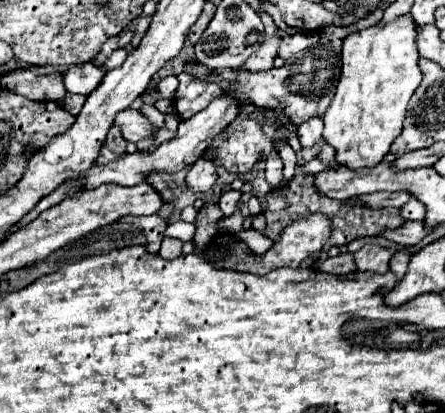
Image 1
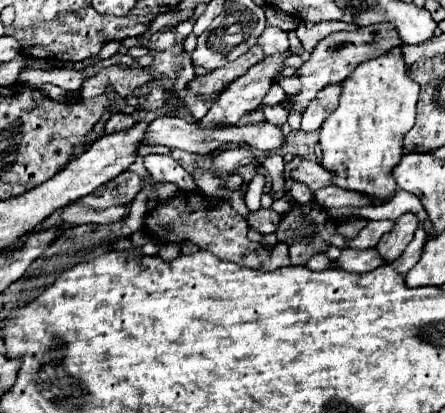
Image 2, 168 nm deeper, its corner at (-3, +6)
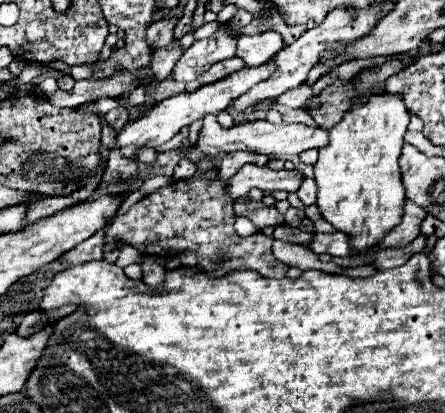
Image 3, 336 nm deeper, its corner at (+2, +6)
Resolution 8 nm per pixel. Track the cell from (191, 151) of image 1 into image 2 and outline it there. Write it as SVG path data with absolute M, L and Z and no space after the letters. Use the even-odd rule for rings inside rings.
M286 50L286 52L274 54L274 56L266 56L260 64L252 66L244 76L240 76L238 80L234 80L234 82L218 96L218 100L214 100L210 112L200 120L200 124L212 124L212 122L214 122L214 124L236 124L238 118L242 118L246 112L256 110L256 108L262 104L262 98L268 94L270 86L280 80L282 70L284 70L284 60L286 60L288 56L292 56L292 54L296 54L296 52Z

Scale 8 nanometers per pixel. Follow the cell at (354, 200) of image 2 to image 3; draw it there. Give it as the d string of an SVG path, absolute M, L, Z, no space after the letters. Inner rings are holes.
M307 178L307 180L301 184L301 188L297 190L297 196L299 196L299 200L301 200L305 206L315 204L315 202L317 202L317 182L315 182L313 178Z

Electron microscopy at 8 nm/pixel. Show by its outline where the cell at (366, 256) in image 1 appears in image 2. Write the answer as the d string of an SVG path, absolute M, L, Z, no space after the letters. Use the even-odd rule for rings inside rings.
M406 212L402 214L396 222L392 232L388 232L386 236L382 236L382 240L378 242L376 250L380 252L380 256L388 262L394 262L410 244L410 240L414 238L414 232L418 228L418 218L414 212Z

